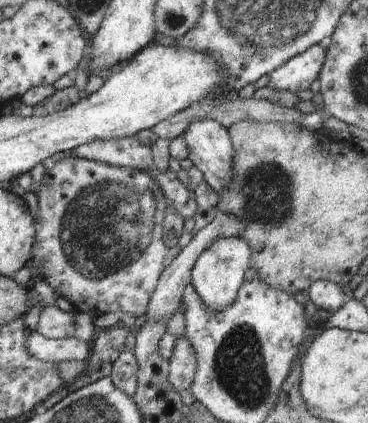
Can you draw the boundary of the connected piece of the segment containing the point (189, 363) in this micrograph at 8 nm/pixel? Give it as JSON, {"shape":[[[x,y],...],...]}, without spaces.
{"shape":[[[182,333],[174,345],[174,352],[168,359],[169,377],[168,382],[174,391],[182,395],[185,400],[189,399],[189,390],[194,375],[196,374],[196,355],[192,343]]]}

